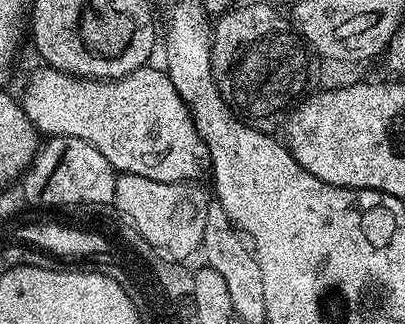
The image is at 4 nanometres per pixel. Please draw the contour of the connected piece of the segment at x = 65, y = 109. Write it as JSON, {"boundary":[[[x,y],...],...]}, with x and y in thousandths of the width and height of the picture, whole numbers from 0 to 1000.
{"boundary":[[[104,201],[96,210],[96,219],[77,225],[74,247],[64,256],[64,272],[57,275],[54,293],[49,290],[49,315],[59,349],[79,373],[79,386],[91,392],[106,420],[156,417],[158,423],[198,423],[198,435],[217,435],[217,448],[247,460],[247,472],[257,472],[257,485],[279,509],[284,531],[304,540],[343,540],[346,546],[365,546],[375,559],[405,559],[407,565],[464,565],[496,556],[496,540],[511,537],[519,528],[514,448],[504,448],[504,435],[474,373],[469,327],[452,312],[444,287],[435,287],[435,262],[425,262],[425,250],[410,235],[407,216],[390,210],[388,219],[380,201],[363,201],[294,244],[217,244],[173,231],[165,219],[143,219],[136,207]]]}

